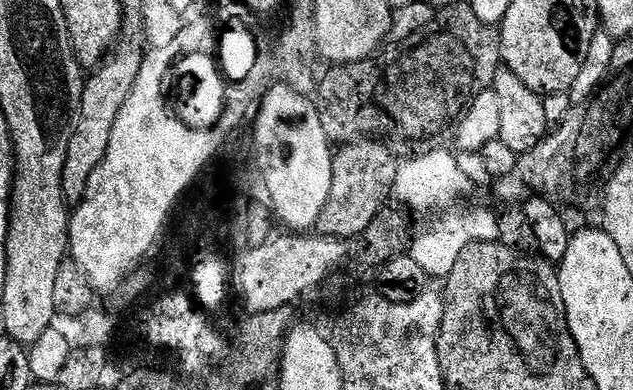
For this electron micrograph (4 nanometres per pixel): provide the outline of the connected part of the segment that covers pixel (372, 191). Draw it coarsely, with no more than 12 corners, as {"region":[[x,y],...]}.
{"region":[[374,140],[335,153],[324,238],[354,240],[391,201],[400,165]]}

